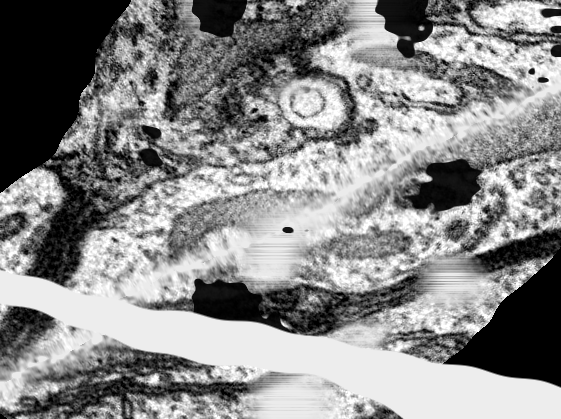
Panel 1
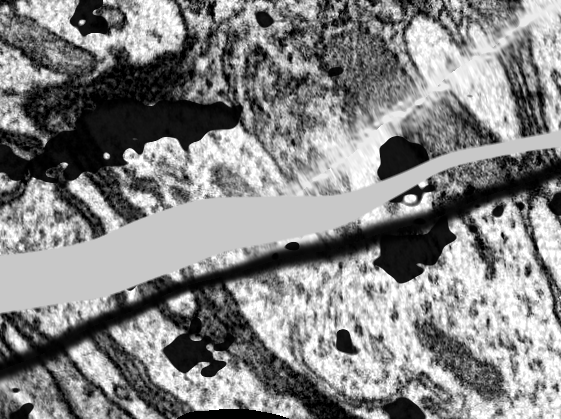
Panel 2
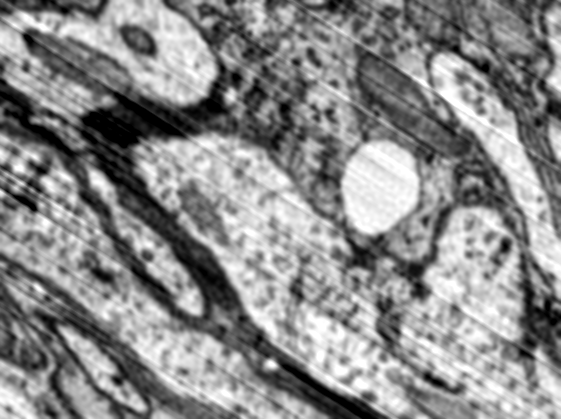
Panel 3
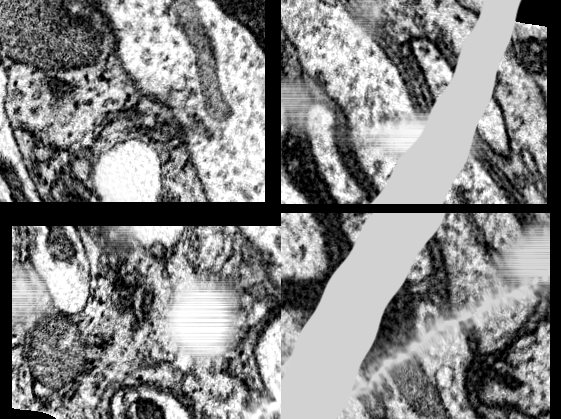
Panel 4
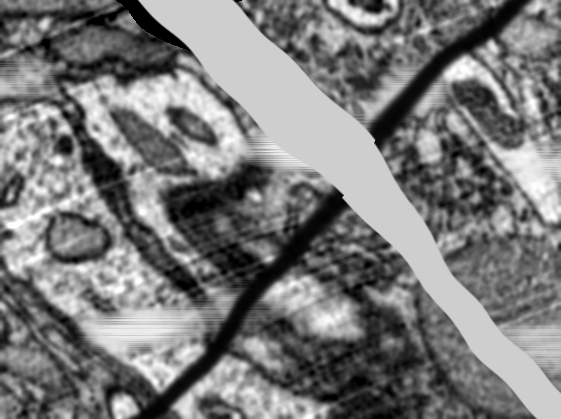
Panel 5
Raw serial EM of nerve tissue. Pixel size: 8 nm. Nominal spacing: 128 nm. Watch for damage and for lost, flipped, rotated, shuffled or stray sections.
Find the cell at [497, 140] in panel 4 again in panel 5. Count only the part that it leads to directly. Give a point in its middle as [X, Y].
[124, 409]

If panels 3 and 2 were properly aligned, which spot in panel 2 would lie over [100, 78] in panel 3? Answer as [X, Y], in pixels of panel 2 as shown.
[91, 73]

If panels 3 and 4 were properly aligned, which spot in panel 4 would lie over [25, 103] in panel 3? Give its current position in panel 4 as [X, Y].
[505, 400]

